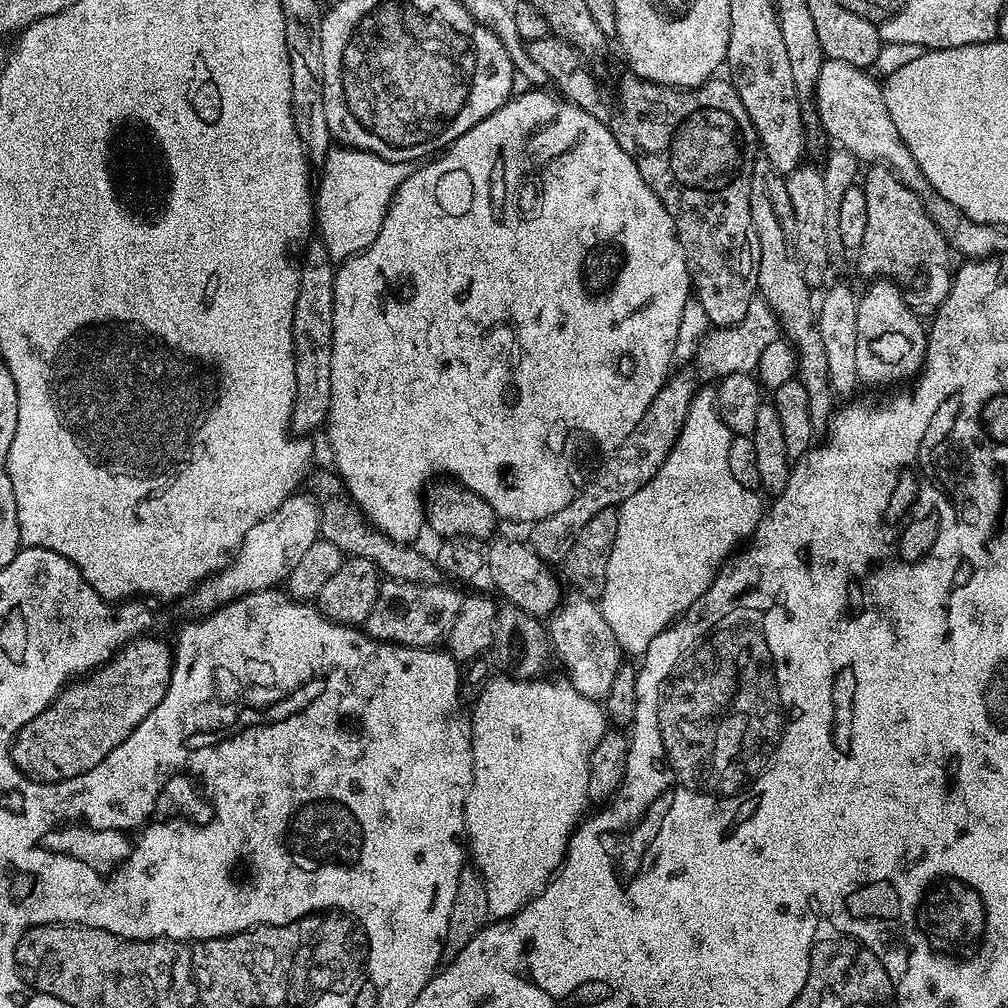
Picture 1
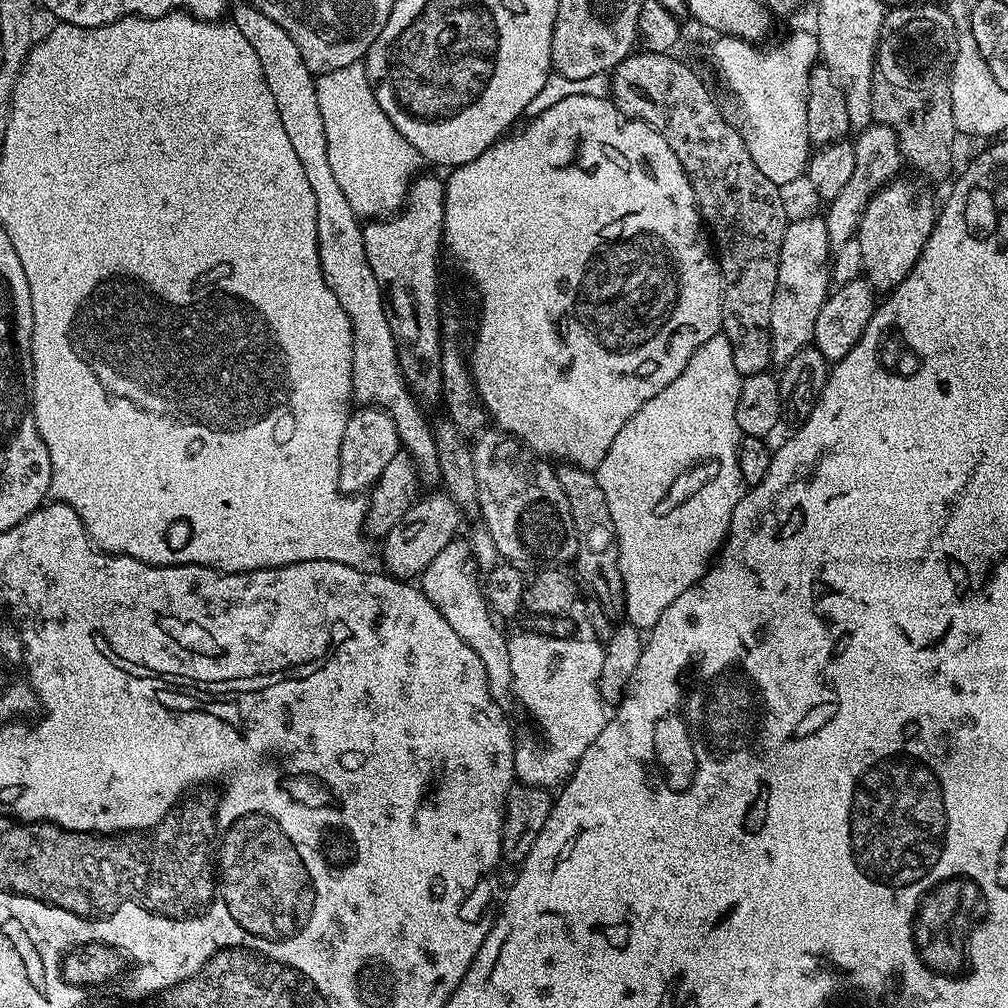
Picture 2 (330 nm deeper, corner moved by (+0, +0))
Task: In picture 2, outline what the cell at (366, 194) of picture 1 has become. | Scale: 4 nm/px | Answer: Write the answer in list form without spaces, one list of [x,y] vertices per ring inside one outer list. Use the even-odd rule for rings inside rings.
[[[363,63],[321,73],[315,94],[326,130],[327,158],[346,200],[361,218],[384,218],[403,207],[410,183],[422,165],[420,152],[398,134],[397,128],[377,104]]]

